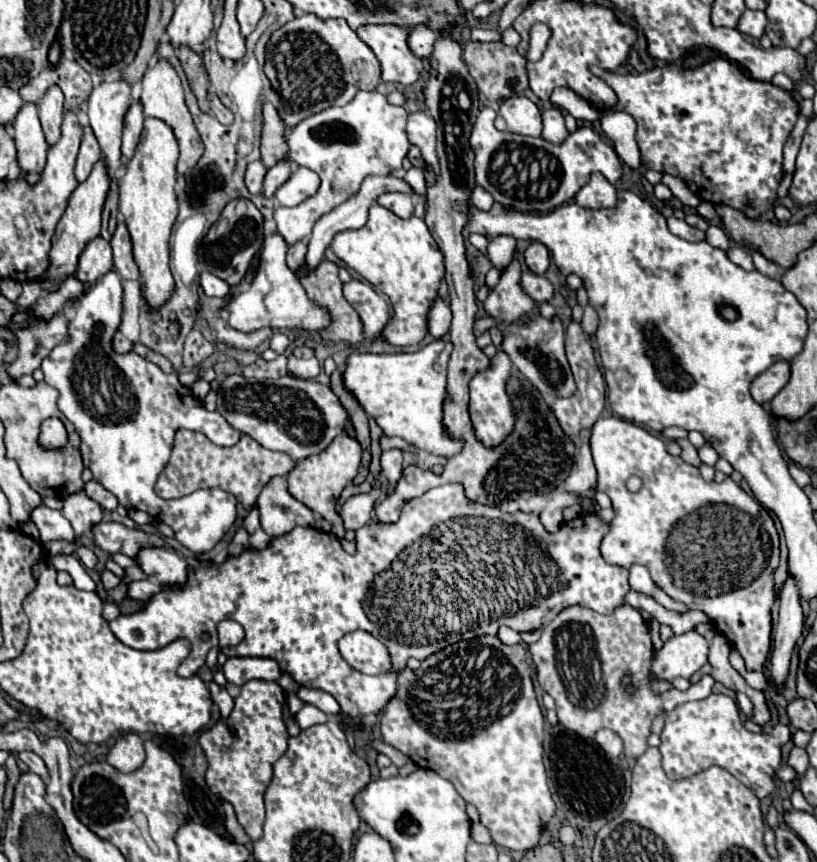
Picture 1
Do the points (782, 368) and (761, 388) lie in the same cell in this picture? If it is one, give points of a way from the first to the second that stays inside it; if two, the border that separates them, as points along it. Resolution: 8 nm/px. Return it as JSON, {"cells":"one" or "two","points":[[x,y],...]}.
{"cells":"one","points":[[774,385]]}

